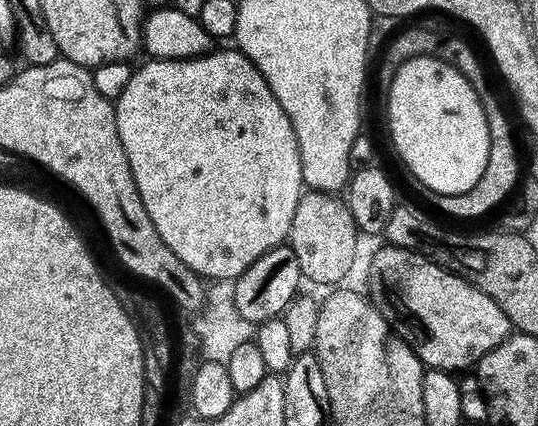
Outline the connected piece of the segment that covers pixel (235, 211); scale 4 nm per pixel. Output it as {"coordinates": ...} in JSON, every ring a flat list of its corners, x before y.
{"coordinates":[[229,46,219,52,213,50,205,56,192,56,188,60,157,60,147,61,141,68,137,67,132,73,130,82,126,82,126,90,114,102,116,105,116,125,118,126,118,138,122,138,122,150,126,150,126,158,130,162,130,170,134,174,134,182,138,186,138,194,142,198,142,206,146,206,146,214,150,214,150,222,158,230,162,242,178,254,178,258,201,278,209,281,235,281,250,267,262,254,266,254,271,248,281,247,288,239,290,222,294,222,294,210,298,210,300,197,306,191,306,185,302,178,302,162,298,150,298,138,294,134,294,126,290,118,286,118,286,110,274,98,266,78,246,58,246,54]]}

